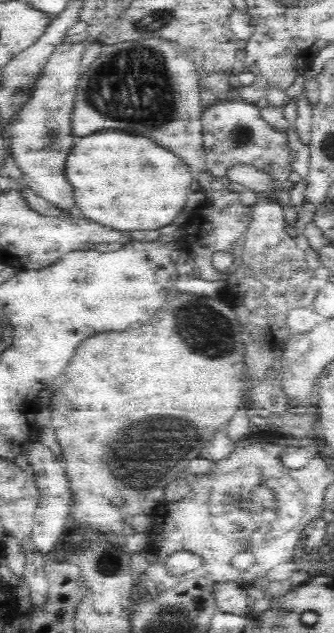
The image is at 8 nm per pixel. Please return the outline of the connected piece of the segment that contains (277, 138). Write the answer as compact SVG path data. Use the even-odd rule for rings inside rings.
M237 100L207 108L202 114L202 140L208 172L205 178L210 180L225 177L231 166L241 163L252 164L258 169L270 168L268 174L278 183L288 180L291 174L291 153L287 147L287 135L265 122L257 105Z

